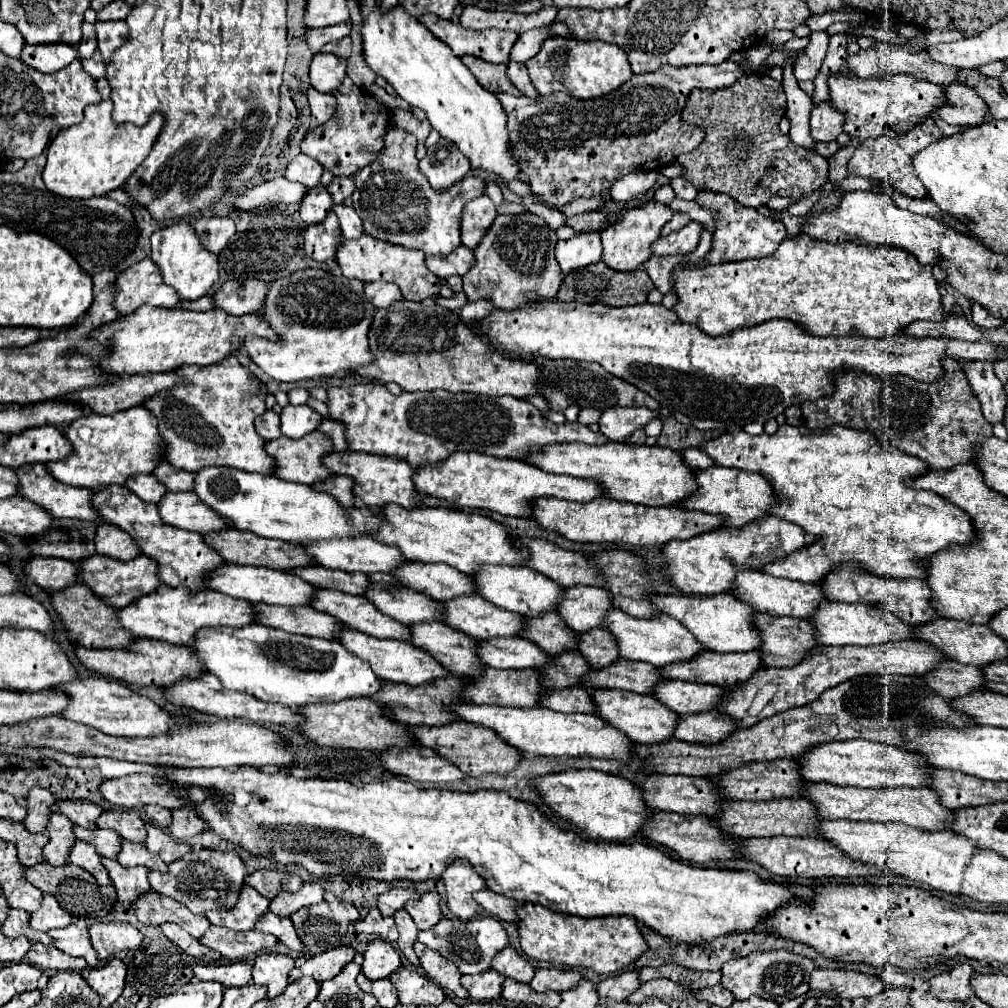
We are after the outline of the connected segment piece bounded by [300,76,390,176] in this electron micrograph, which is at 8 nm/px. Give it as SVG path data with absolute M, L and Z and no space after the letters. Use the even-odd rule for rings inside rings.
M348 76L342 86L334 90L336 114L322 126L308 130L300 142L300 152L312 156L316 162L330 170L334 176L354 176L356 170L374 162L384 148L384 136L390 124L390 108L380 104L368 90L358 88Z

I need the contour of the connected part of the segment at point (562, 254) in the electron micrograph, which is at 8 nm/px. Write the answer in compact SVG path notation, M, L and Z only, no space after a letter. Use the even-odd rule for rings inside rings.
M598 232L576 234L568 240L558 240L556 244L556 260L564 274L600 262L600 254L602 254L602 244Z

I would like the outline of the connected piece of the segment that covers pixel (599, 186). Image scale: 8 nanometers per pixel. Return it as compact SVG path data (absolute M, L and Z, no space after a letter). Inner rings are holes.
M726 60L718 66L662 66L650 74L634 74L626 84L618 90L590 100L578 100L568 96L566 92L556 92L538 98L526 96L510 96L510 94L496 94L504 112L508 116L508 134L510 134L510 154L518 158L518 166L530 176L532 190L548 198L552 206L562 206L572 202L580 196L598 196L604 194L606 202L612 200L610 186L616 178L626 176L630 172L642 170L662 170L670 166L680 154L686 154L698 148L704 140L704 130L698 126L690 126L682 122L682 110L688 102L688 94L694 88L700 90L718 90L728 88L740 76L744 76L744 68L738 62Z

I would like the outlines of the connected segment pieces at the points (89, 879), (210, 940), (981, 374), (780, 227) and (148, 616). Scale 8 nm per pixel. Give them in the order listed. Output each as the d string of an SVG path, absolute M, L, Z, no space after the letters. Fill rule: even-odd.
M42 862L38 866L32 866L32 868L26 868L26 878L36 886L40 888L44 894L54 894L54 898L58 900L58 904L74 914L74 916L82 916L82 918L92 918L92 920L98 920L102 922L112 906L116 904L116 894L114 894L114 886L98 886L94 882L94 876L86 870L82 870L80 866L72 866L72 864L64 864L64 866L50 866L48 862ZM112 896L114 896L114 904L112 904Z
M210 926L200 942L216 952L220 952L224 958L246 958L248 954L256 954L260 950L270 950L278 940L272 934L248 930L248 932L234 932L222 926Z
M958 362L958 364L970 382L970 390L974 390L982 406L984 418L990 424L1002 422L1006 410L1006 394L1002 382L996 378L992 370L994 362Z
M704 190L704 192L698 192L696 200L708 206L712 210L712 216L718 216L720 220L716 222L710 254L706 254L704 260L696 264L686 264L686 266L704 266L704 264L716 264L716 262L720 264L720 262L736 262L736 260L746 260L746 258L770 256L776 250L776 246L780 246L780 242L786 238L786 228L780 220L764 218L754 208L744 208L726 194Z
M166 584L158 586L154 592L134 600L130 606L118 610L118 620L124 630L134 634L136 638L152 638L178 646L188 646L194 640L194 634L204 626L232 626L242 628L252 624L252 606L246 600L236 600L224 594L216 594L212 590L198 590L198 594L190 594L190 590L170 588Z

